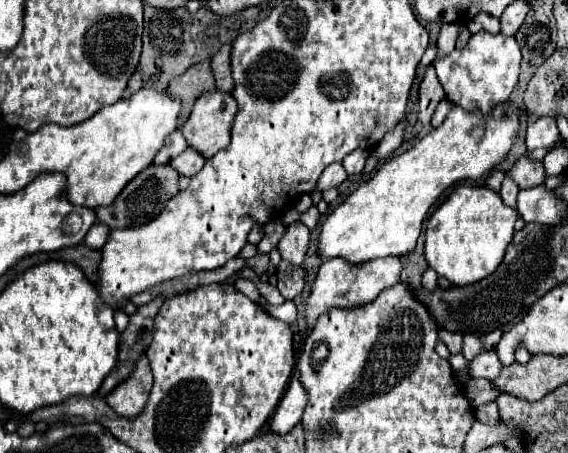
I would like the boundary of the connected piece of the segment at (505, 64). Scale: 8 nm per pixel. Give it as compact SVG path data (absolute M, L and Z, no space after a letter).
M478 32L470 36L464 50L454 50L442 60L436 60L434 68L450 102L466 110L474 110L478 106L482 112L488 112L492 104L508 100L512 88L518 82L520 46L514 38L508 38L504 34Z

